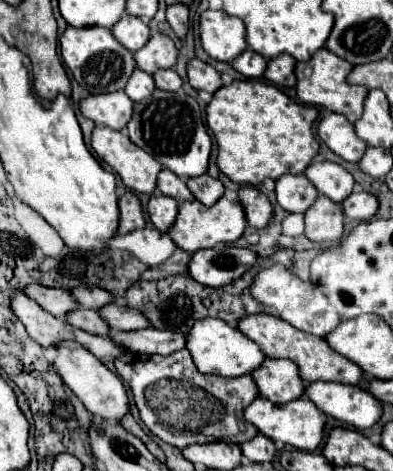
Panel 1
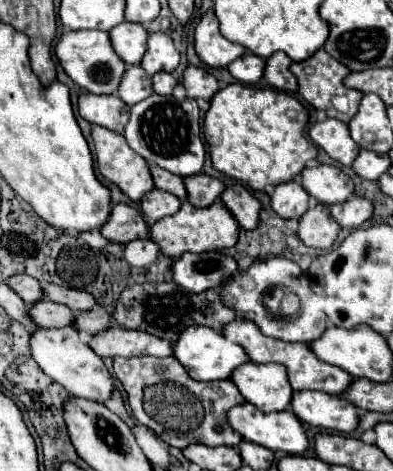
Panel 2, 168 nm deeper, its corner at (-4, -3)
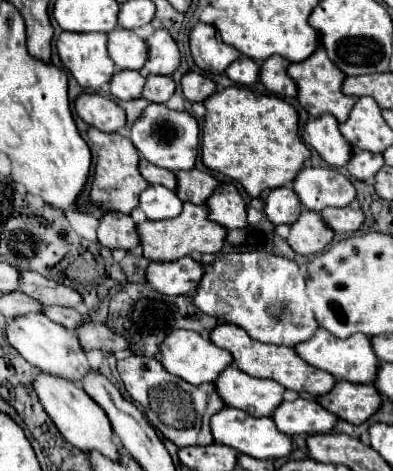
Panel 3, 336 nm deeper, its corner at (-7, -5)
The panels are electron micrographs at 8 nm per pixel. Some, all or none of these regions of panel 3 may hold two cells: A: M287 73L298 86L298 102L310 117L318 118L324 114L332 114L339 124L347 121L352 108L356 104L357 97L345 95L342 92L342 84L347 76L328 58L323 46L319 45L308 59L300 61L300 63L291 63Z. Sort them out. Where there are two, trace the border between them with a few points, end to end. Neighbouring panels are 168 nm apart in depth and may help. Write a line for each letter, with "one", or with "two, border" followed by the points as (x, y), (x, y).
A: one

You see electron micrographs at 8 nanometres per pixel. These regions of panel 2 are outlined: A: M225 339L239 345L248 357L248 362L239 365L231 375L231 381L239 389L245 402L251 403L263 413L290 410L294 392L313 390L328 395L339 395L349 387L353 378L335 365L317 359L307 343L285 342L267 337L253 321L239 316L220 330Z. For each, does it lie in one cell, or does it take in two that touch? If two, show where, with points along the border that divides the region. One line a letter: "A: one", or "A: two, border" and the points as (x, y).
A: two, border (248, 362), (280, 364), (285, 369), (288, 383), (294, 391)

